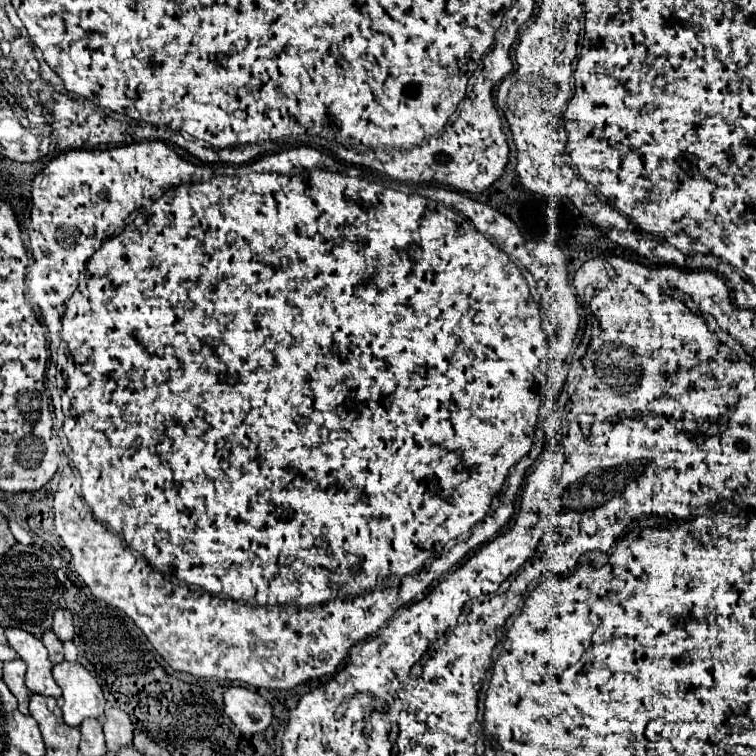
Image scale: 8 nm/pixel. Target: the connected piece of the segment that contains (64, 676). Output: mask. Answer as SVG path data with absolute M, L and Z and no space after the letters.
M62 661L52 669L54 681L62 689L62 713L64 721L78 727L86 717L102 717L106 707L98 681L80 663Z

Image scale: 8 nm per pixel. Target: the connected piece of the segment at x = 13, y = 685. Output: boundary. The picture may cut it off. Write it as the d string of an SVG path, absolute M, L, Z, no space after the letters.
M12 659L4 663L2 679L8 685L8 689L14 693L14 697L18 699L18 709L22 713L28 713L30 691L24 685L24 673L26 673L26 663L22 663L22 659Z

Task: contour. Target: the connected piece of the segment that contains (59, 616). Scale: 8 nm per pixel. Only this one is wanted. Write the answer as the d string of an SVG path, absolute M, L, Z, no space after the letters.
M56 609L54 613L54 623L52 623L52 631L58 635L60 641L72 639L74 637L74 627L72 627L72 613L68 609Z

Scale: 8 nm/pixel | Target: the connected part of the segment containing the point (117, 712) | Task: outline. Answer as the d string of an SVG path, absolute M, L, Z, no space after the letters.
M108 707L104 711L104 717L102 717L102 727L104 727L106 745L108 745L108 753L110 755L114 755L118 747L132 743L134 725L130 723L128 713L124 713L122 709Z

